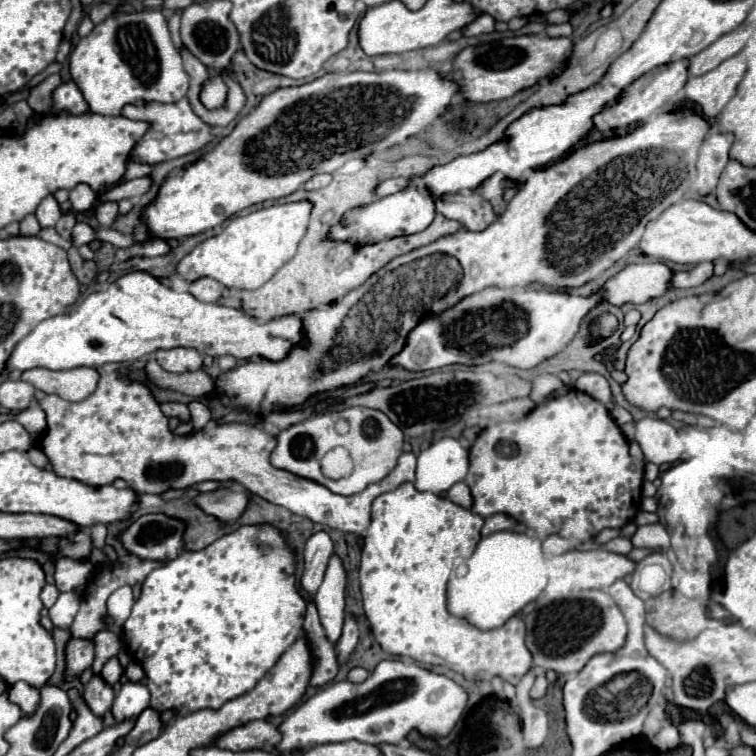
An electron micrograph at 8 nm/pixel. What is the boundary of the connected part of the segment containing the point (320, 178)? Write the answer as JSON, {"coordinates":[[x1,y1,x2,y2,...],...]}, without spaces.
{"coordinates":[[323,173,323,175,313,175,313,177,305,183,305,189,307,189,307,191,323,189,325,185,329,185,329,183,331,183,331,179,333,179,333,175,327,175,327,173]]}

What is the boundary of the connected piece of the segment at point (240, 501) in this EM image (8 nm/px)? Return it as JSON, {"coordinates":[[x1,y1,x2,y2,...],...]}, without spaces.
{"coordinates":[[217,489,211,493,203,493,195,499,195,503,209,515,215,515,219,521,231,523,235,521,247,507,247,493,239,489]]}

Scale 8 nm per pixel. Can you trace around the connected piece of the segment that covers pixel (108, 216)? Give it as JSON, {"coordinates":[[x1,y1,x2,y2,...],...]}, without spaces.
{"coordinates":[[105,201,95,209,95,217,101,227,111,227,111,223,117,219,117,215,119,215,117,203,111,203,111,201]]}

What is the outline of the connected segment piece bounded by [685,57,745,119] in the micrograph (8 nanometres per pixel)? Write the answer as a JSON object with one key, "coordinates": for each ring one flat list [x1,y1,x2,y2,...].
{"coordinates":[[731,57,701,77,689,77,685,83,685,99,697,105,703,117,713,119,733,97,743,73,745,61]]}

